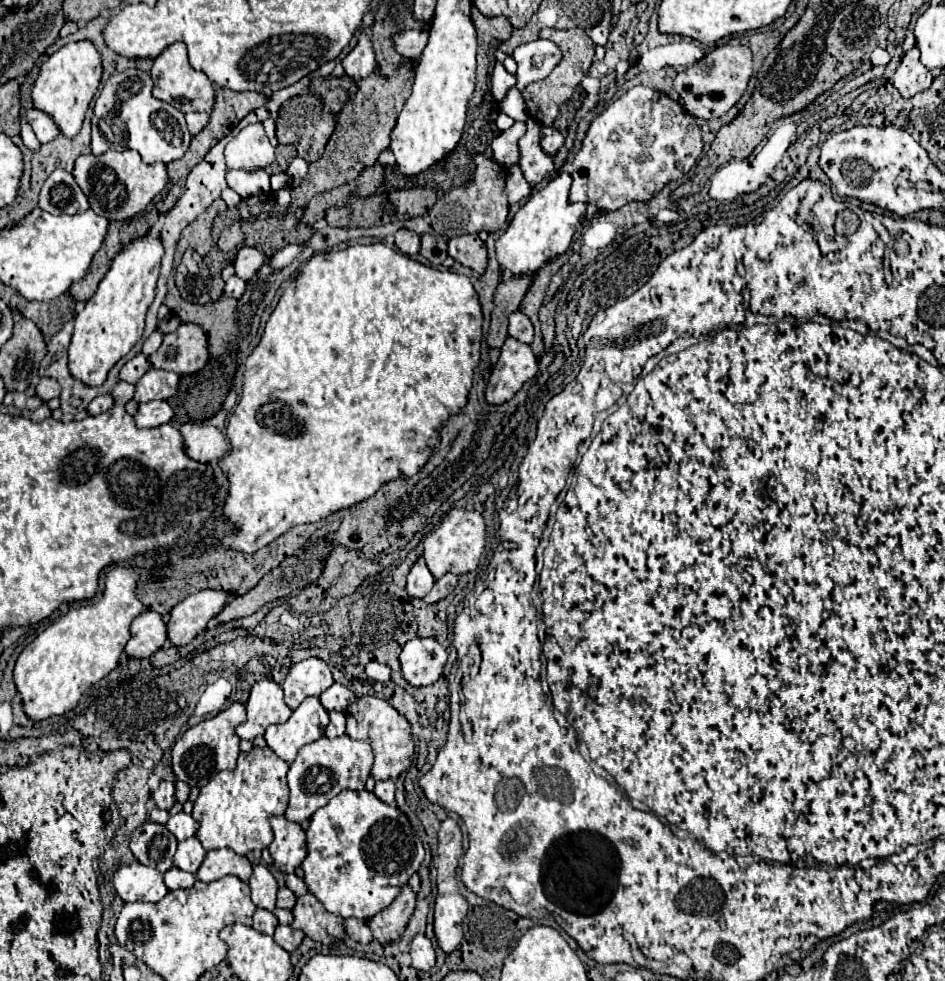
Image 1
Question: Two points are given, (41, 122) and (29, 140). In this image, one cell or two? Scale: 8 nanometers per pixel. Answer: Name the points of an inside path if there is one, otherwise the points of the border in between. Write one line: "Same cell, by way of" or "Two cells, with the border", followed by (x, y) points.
Two cells, with the border (22, 114), (32, 126), (41, 144)

